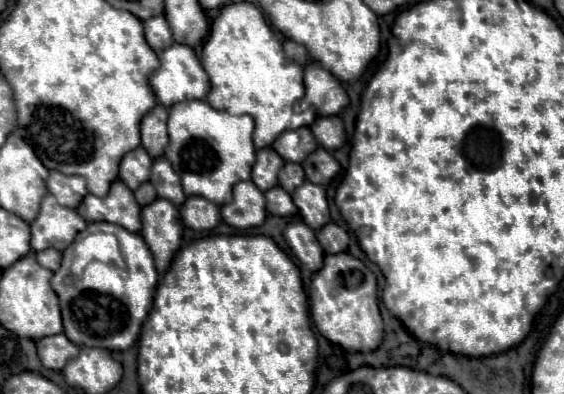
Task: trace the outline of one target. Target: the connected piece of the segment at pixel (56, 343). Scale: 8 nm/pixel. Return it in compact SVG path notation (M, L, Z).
M65 333L43 337L37 341L37 351L41 357L41 363L49 369L61 371L69 359L73 359L79 353L79 347L67 339Z

